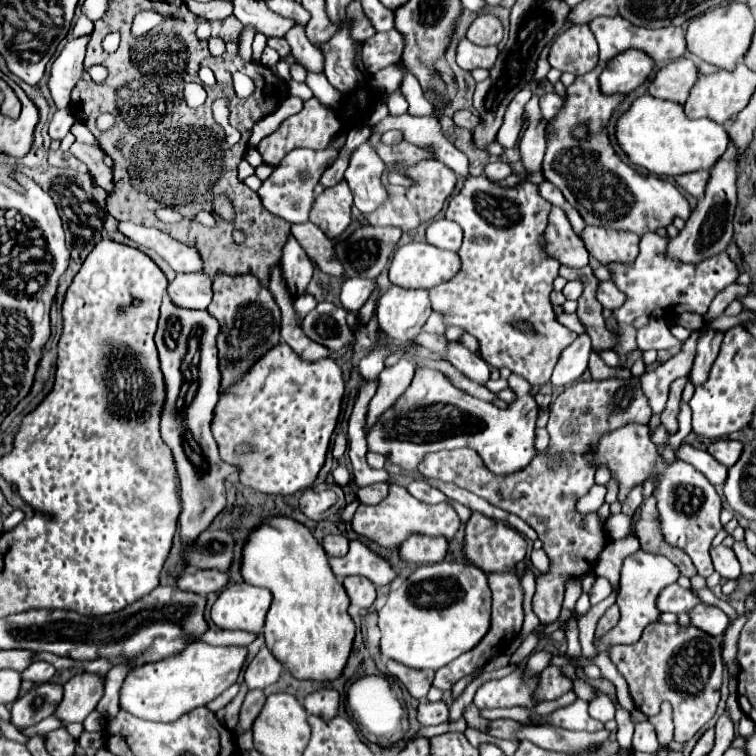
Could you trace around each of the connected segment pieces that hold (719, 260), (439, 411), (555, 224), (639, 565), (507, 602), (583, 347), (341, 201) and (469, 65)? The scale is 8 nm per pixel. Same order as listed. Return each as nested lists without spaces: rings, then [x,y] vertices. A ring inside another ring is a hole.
[[[656,233],[644,235],[640,239],[640,253],[632,263],[608,263],[606,265],[612,281],[626,295],[624,305],[612,311],[612,319],[616,321],[616,331],[614,331],[616,345],[612,351],[616,351],[616,355],[620,357],[620,367],[624,367],[628,355],[638,349],[634,325],[632,325],[636,317],[640,317],[640,315],[664,317],[672,315],[672,313],[674,313],[674,317],[678,317],[684,311],[704,315],[708,311],[712,299],[716,297],[716,293],[720,293],[726,285],[734,283],[738,277],[738,269],[728,259],[726,253],[714,255],[714,257],[706,259],[704,263],[698,263],[698,267],[692,267],[692,265],[680,263],[676,259],[668,259],[664,255],[666,243],[668,243],[668,239],[660,237]]]
[[[416,369],[412,383],[396,399],[396,403],[386,409],[376,423],[370,427],[368,451],[384,455],[390,463],[400,465],[404,471],[416,471],[420,461],[434,451],[442,449],[474,449],[484,465],[494,475],[512,475],[522,471],[536,457],[536,415],[538,405],[530,395],[530,385],[518,375],[508,378],[509,388],[516,399],[506,407],[498,409],[492,403],[480,401],[456,387],[440,371]]]
[[[552,207],[548,217],[548,231],[546,231],[546,247],[556,255],[562,265],[580,269],[588,265],[588,251],[582,239],[574,233],[566,213],[560,207]]]
[[[640,549],[638,553],[626,557],[622,565],[622,573],[620,573],[620,593],[616,601],[620,607],[620,621],[612,631],[608,631],[602,639],[596,641],[596,647],[604,651],[610,645],[636,643],[636,639],[640,639],[642,635],[642,629],[648,623],[658,621],[660,611],[656,609],[656,595],[660,593],[660,589],[674,583],[678,577],[680,577],[680,571],[676,571],[676,565],[670,559],[664,559],[660,555],[652,555]]]
[[[492,573],[492,575],[488,575],[488,583],[490,583],[490,589],[492,589],[492,627],[490,627],[488,635],[472,651],[460,655],[456,661],[438,669],[436,677],[432,681],[432,687],[438,687],[442,691],[450,691],[452,685],[458,679],[478,671],[494,653],[504,651],[510,645],[510,641],[520,633],[522,621],[524,621],[524,613],[522,613],[524,591],[522,591],[522,585],[520,585],[520,575],[518,573]]]
[[[582,333],[576,337],[576,341],[568,349],[562,351],[552,373],[552,385],[566,387],[576,383],[586,371],[588,359],[590,359],[590,339],[588,335]]]
[[[342,181],[316,197],[316,207],[312,209],[310,221],[318,225],[330,239],[334,239],[350,225],[350,209],[352,193],[348,183]]]
[[[460,39],[456,45],[456,63],[464,71],[474,71],[476,67],[492,69],[494,61],[498,57],[498,47],[480,47],[468,39]]]

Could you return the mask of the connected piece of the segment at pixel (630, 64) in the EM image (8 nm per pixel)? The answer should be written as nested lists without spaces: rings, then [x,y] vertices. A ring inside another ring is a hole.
[[[626,49],[612,57],[600,75],[604,93],[630,93],[638,89],[654,69],[654,59],[640,49]]]

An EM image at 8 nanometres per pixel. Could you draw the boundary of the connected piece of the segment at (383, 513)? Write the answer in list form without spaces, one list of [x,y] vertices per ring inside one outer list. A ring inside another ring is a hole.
[[[390,485],[390,493],[376,505],[358,505],[356,515],[352,519],[352,531],[374,541],[384,549],[400,547],[410,535],[430,535],[430,537],[446,537],[452,539],[460,529],[460,517],[450,503],[428,505],[412,497],[406,487]]]

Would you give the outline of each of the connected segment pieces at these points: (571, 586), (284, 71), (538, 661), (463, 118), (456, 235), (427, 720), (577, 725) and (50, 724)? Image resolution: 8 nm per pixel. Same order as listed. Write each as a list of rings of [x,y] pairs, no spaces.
[[[568,579],[568,581],[566,581],[566,599],[564,599],[562,607],[569,609],[574,615],[575,604],[580,595],[582,595],[580,579]]]
[[[294,57],[282,59],[282,61],[278,61],[278,63],[272,67],[272,71],[274,71],[276,75],[280,75],[280,79],[290,79],[290,65],[294,65],[294,63],[296,63]]]
[[[536,651],[536,653],[532,653],[532,655],[528,657],[526,665],[524,665],[524,669],[526,669],[524,673],[528,673],[528,675],[540,673],[540,671],[550,663],[550,659],[552,659],[552,655],[546,653],[546,651]]]
[[[456,111],[454,113],[454,123],[458,125],[458,127],[464,127],[464,129],[474,129],[476,125],[478,125],[478,117],[476,115],[472,115],[470,111]]]
[[[436,219],[426,229],[426,241],[438,249],[446,251],[458,251],[460,249],[462,231],[460,225],[448,221],[448,219]]]
[[[422,701],[418,707],[418,721],[422,725],[440,725],[444,721],[448,721],[448,707],[444,701],[436,701],[436,703],[428,703]]]
[[[576,699],[572,705],[556,709],[554,713],[546,717],[532,717],[532,719],[544,719],[546,723],[570,729],[570,731],[600,731],[604,725],[588,715],[588,703],[582,699]]]
[[[53,714],[50,717],[42,720],[40,723],[37,723],[32,727],[28,727],[24,729],[22,732],[27,737],[32,737],[34,735],[41,735],[41,734],[48,733],[52,730],[55,730],[63,726],[64,724],[56,717],[55,714]]]

